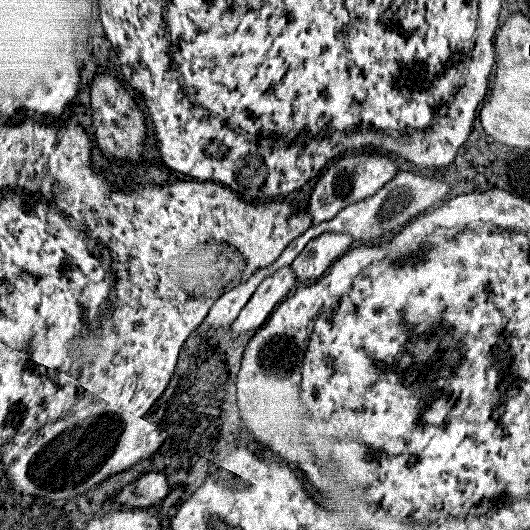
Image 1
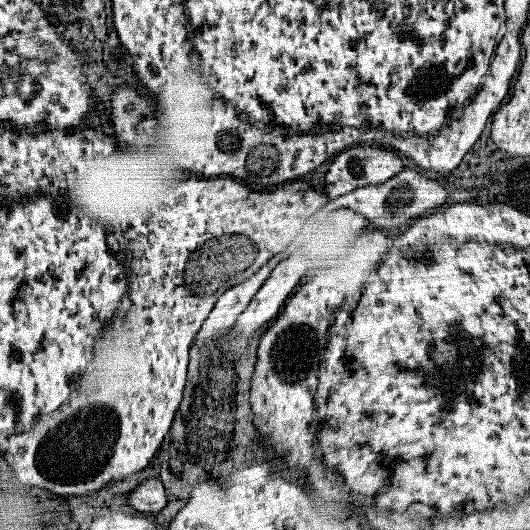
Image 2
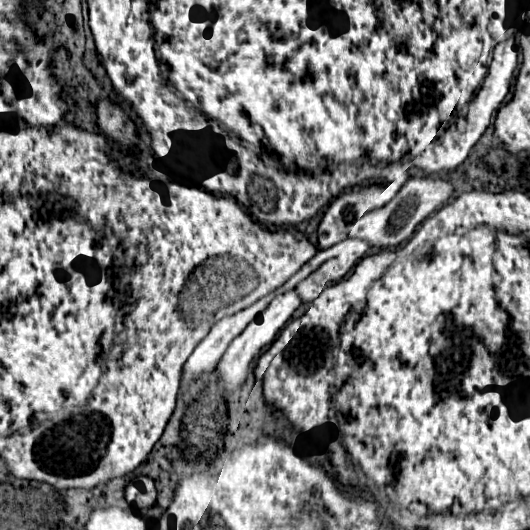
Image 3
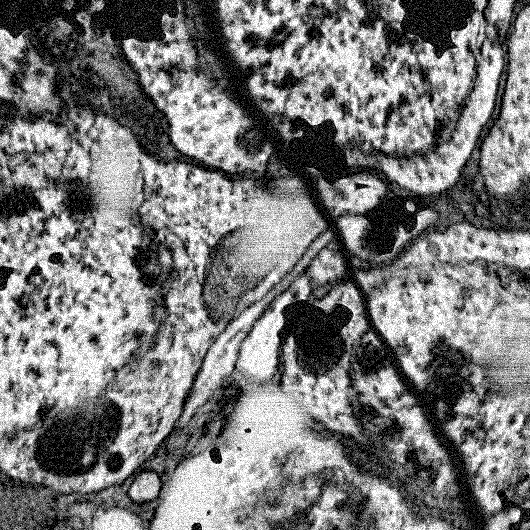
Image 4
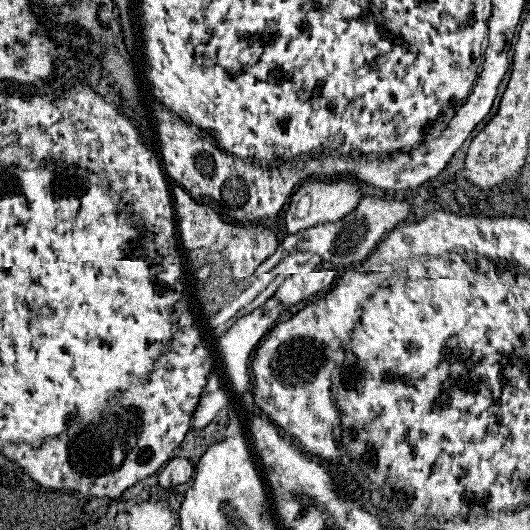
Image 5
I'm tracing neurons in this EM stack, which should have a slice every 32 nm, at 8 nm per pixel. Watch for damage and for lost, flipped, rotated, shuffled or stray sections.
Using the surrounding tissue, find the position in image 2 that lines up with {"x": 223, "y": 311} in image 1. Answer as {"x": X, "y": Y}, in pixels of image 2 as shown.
{"x": 231, "y": 303}

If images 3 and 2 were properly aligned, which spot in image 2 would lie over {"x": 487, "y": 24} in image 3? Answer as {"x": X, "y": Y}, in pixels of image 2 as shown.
{"x": 504, "y": 1}

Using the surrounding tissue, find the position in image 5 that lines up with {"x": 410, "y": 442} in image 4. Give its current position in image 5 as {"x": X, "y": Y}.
{"x": 386, "y": 469}

